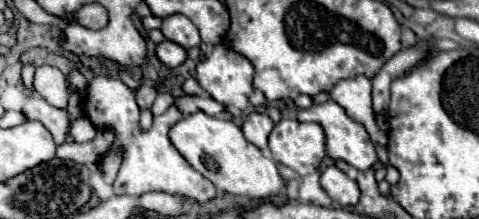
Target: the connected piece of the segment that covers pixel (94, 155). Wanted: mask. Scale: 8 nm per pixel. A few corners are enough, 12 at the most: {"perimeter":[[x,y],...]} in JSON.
{"perimeter":[[109,131],[89,143],[63,143],[57,159],[93,165],[113,143]]}

